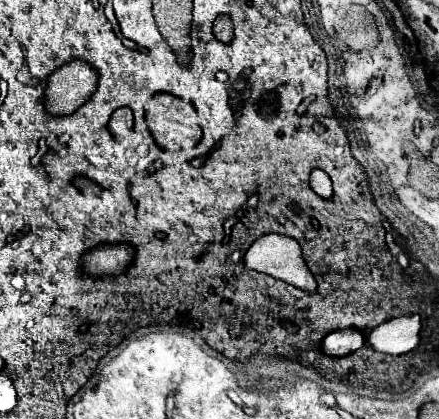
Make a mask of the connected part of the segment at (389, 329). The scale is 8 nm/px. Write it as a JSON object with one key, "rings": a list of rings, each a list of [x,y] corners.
{"rings":[[[404,315],[380,323],[370,335],[368,343],[382,353],[404,355],[420,345],[422,321],[418,315]]]}

